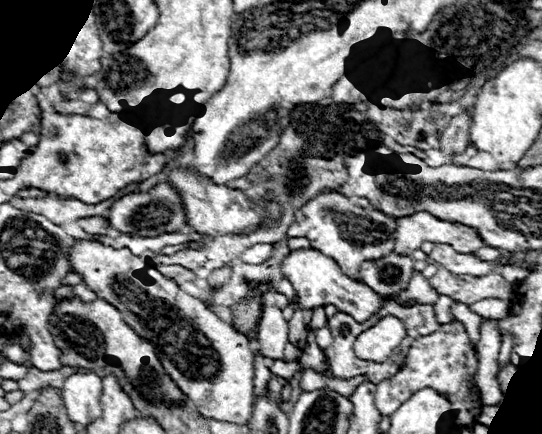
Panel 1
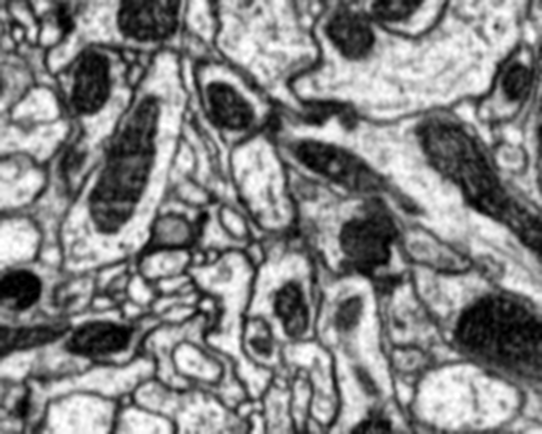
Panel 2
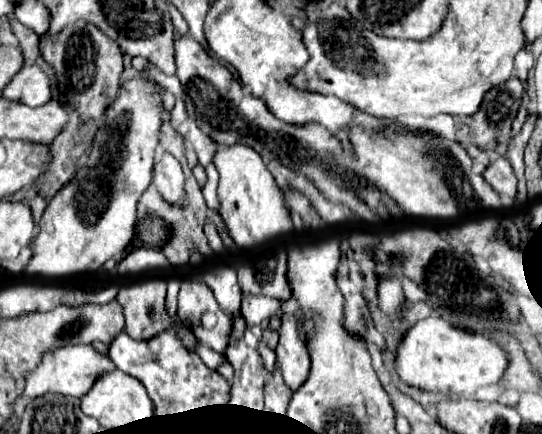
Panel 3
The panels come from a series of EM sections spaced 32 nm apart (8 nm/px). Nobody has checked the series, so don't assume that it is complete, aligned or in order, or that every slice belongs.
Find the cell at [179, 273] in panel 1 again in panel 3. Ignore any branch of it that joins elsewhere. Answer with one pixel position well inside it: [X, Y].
[169, 176]

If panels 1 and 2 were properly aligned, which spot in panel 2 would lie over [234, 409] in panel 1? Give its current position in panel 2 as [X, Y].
[79, 254]

